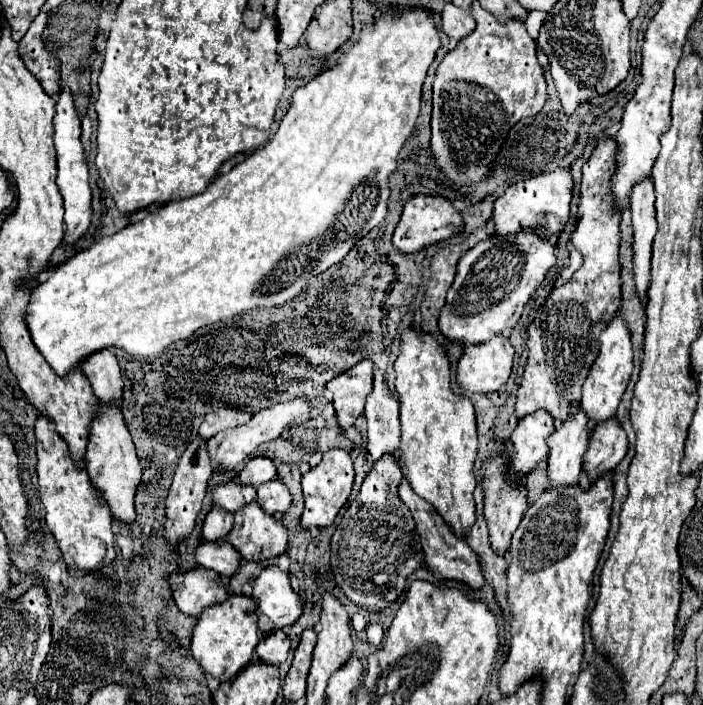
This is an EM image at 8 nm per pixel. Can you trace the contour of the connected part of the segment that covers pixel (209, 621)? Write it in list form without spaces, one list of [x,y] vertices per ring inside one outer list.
[[[231,594],[225,602],[213,604],[203,610],[197,626],[193,628],[191,652],[207,674],[213,674],[221,682],[225,682],[237,676],[251,662],[257,642],[259,642],[259,628],[253,598],[245,594]]]

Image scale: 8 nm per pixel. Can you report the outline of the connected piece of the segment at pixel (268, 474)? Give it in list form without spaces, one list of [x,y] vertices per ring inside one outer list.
[[[253,456],[247,460],[245,468],[239,472],[239,482],[241,484],[253,484],[259,486],[263,482],[269,482],[277,478],[277,470],[273,462],[267,456]]]

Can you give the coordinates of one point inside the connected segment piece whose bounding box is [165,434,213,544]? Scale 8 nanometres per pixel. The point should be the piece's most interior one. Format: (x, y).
(191, 479)

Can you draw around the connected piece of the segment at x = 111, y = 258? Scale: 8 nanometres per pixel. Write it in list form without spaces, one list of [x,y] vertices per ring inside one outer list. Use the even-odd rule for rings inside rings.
[[[407,10],[403,14],[381,14],[371,26],[363,26],[357,44],[353,48],[349,48],[345,54],[341,54],[341,58],[337,60],[335,66],[331,66],[327,72],[321,72],[309,84],[305,84],[305,86],[301,86],[293,92],[291,108],[283,116],[277,134],[265,146],[261,146],[253,154],[249,154],[231,172],[217,176],[207,186],[205,192],[191,196],[191,198],[169,202],[159,212],[149,214],[141,222],[129,224],[127,228],[119,230],[113,236],[105,236],[105,238],[97,240],[87,250],[83,250],[77,256],[63,262],[49,276],[47,282],[33,288],[31,302],[27,306],[27,316],[25,316],[33,344],[45,356],[45,360],[51,364],[51,368],[59,376],[65,376],[85,356],[89,356],[89,354],[93,354],[101,348],[111,348],[111,346],[123,348],[133,358],[153,358],[163,348],[167,348],[171,342],[179,342],[179,340],[189,338],[201,326],[233,318],[233,316],[247,312],[247,310],[253,310],[253,308],[285,304],[287,300],[301,294],[301,290],[305,288],[309,278],[313,278],[313,276],[325,272],[329,266],[341,262],[345,258],[345,254],[355,246],[355,242],[361,240],[371,228],[375,228],[387,214],[387,198],[389,198],[387,176],[395,170],[397,154],[399,154],[403,142],[413,132],[415,120],[419,116],[421,86],[423,86],[427,68],[431,66],[439,46],[441,46],[439,34],[433,26],[433,20],[429,18],[429,14],[425,10]],[[347,204],[349,204],[349,220],[341,220],[341,214],[347,208]]]

